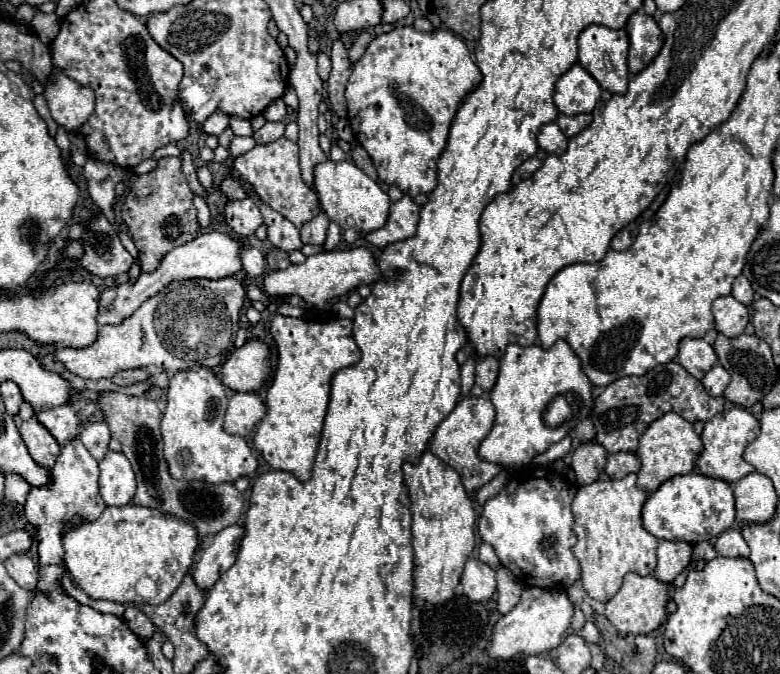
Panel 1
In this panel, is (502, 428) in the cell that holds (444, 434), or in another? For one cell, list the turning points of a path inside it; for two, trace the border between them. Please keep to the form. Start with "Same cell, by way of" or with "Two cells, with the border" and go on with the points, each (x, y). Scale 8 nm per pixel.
Two cells, with the border (486, 395), (495, 408), (495, 420), (489, 434), (481, 441), (477, 455), (483, 461), (488, 462), (488, 464), (497, 464), (504, 468)

